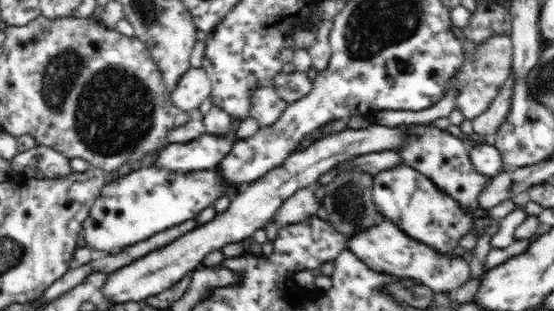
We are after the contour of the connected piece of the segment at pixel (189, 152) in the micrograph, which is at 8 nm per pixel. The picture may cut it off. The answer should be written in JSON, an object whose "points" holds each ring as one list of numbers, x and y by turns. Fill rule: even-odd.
{"points":[[233,128,226,137,207,133,186,144,168,144,158,154,154,166,183,174,210,171,226,158,226,154,230,154,237,140]]}

